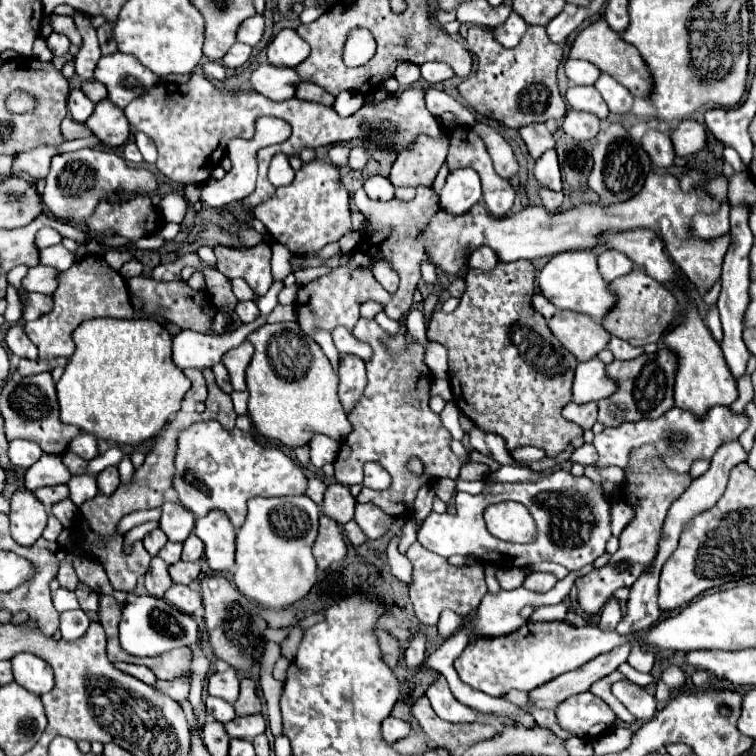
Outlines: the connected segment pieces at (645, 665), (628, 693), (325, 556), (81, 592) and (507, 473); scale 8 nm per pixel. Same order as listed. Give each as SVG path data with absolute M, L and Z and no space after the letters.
M631 649L631 655L627 659L627 663L631 667L635 667L637 671L643 671L643 673L649 673L653 663L655 663L655 655L645 651L645 649Z
M617 681L611 685L613 695L639 719L649 721L657 711L657 701L653 695L649 695L641 685L631 681Z
M321 515L319 535L313 545L313 555L315 555L317 567L327 569L331 563L341 561L345 557L345 553L347 553L347 547L345 547L343 533L341 533L339 525L335 521L331 521L329 517Z
M80 583L75 594L83 611L97 611L99 608L99 593L87 585Z
M501 465L497 471L491 471L491 475L487 477L489 481L509 481L509 483L517 483L517 481L527 481L527 479L535 479L537 475L531 469L525 467L515 467L515 465Z

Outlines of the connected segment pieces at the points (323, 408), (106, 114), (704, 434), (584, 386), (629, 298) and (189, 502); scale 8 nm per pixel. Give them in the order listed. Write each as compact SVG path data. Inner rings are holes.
M289 321L289 323L265 323L257 331L249 335L249 341L255 347L255 355L247 367L247 391L249 391L249 417L253 425L259 429L261 435L269 439L279 439L281 443L289 447L305 445L315 433L329 435L335 441L343 441L351 431L353 425L349 423L339 399L337 399L337 375L321 351L321 347L315 343L315 339L307 337L301 329L299 323Z
M103 99L95 105L93 115L87 119L87 127L109 147L119 147L129 137L129 121L125 113L109 99Z
M715 405L715 409L709 409L705 417L697 417L691 411L683 411L683 409L673 407L665 415L661 415L659 419L643 419L643 421L637 421L637 423L625 423L625 425L619 425L619 427L603 429L599 435L595 435L593 443L599 456L596 465L600 468L615 465L615 467L627 469L629 467L629 453L633 449L649 443L649 445L655 445L657 447L659 459L663 459L663 463L665 463L665 467L669 471L673 471L673 473L689 473L693 461L699 461L699 459L711 461L711 457L717 453L717 449L721 445L725 445L729 441L735 441L747 427L749 427L749 415L747 413L735 413L729 407L725 407L725 405Z
M597 357L577 365L575 379L573 379L575 403L581 405L589 401L599 401L603 397L609 397L613 391L615 391L615 383L607 377L605 365Z
M633 269L627 277L621 277L619 281L611 283L611 293L617 297L611 311L607 311L607 317L603 317L601 325L607 329L613 337L625 339L633 347L643 347L649 343L657 343L663 333L669 329L673 317L675 317L675 297L673 293L655 281L653 277L647 277L641 269Z
M217 421L193 423L179 435L175 467L173 487L179 493L181 505L193 511L195 517L221 509L229 515L235 529L243 525L251 497L301 495L307 489L305 473L281 449L267 449L245 437L239 429L223 429Z

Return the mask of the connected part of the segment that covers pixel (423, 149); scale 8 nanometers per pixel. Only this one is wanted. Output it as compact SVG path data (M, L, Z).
M419 137L411 149L399 153L393 163L389 181L393 187L431 187L447 157L447 141Z

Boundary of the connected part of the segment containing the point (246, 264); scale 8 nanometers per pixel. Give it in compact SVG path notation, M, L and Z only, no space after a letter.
M257 243L251 249L239 249L239 277L249 283L257 295L265 295L273 283L271 247Z

